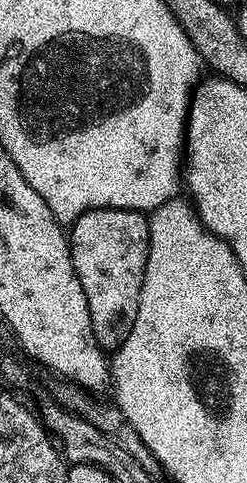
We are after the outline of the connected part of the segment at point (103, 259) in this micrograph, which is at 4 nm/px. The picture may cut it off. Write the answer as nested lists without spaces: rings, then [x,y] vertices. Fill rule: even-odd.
[[[87,209],[70,225],[72,262],[86,291],[96,341],[105,351],[115,351],[130,335],[148,258],[148,217],[133,209]]]

